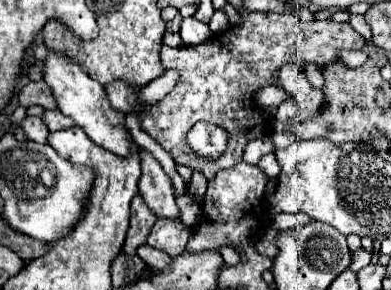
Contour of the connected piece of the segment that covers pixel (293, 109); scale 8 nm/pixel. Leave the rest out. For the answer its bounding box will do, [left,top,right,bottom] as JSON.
[276,63,322,123]

